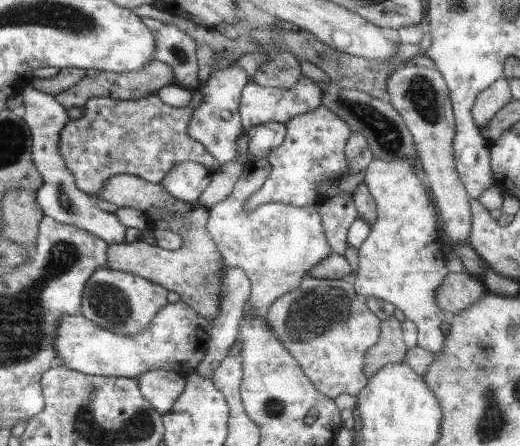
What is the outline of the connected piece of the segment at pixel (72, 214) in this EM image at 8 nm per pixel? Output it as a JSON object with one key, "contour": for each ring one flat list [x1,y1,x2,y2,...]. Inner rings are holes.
{"contour":[[31,84,22,91,21,95,23,96,24,108,26,109,22,118,31,130,33,142,31,157,43,178,43,185,37,190,37,201,44,215,52,217,52,219,58,223,74,225,86,232,90,232,92,235,98,237,98,239,104,240,108,245,124,243,127,230,126,226,120,223,120,220,116,218,113,210,106,212,104,209,98,208,95,198,82,192,82,190,77,187,74,183,74,175,65,167,64,159,59,153,60,131,69,121,67,109,65,109,54,96,40,92,40,89,34,88]]}

